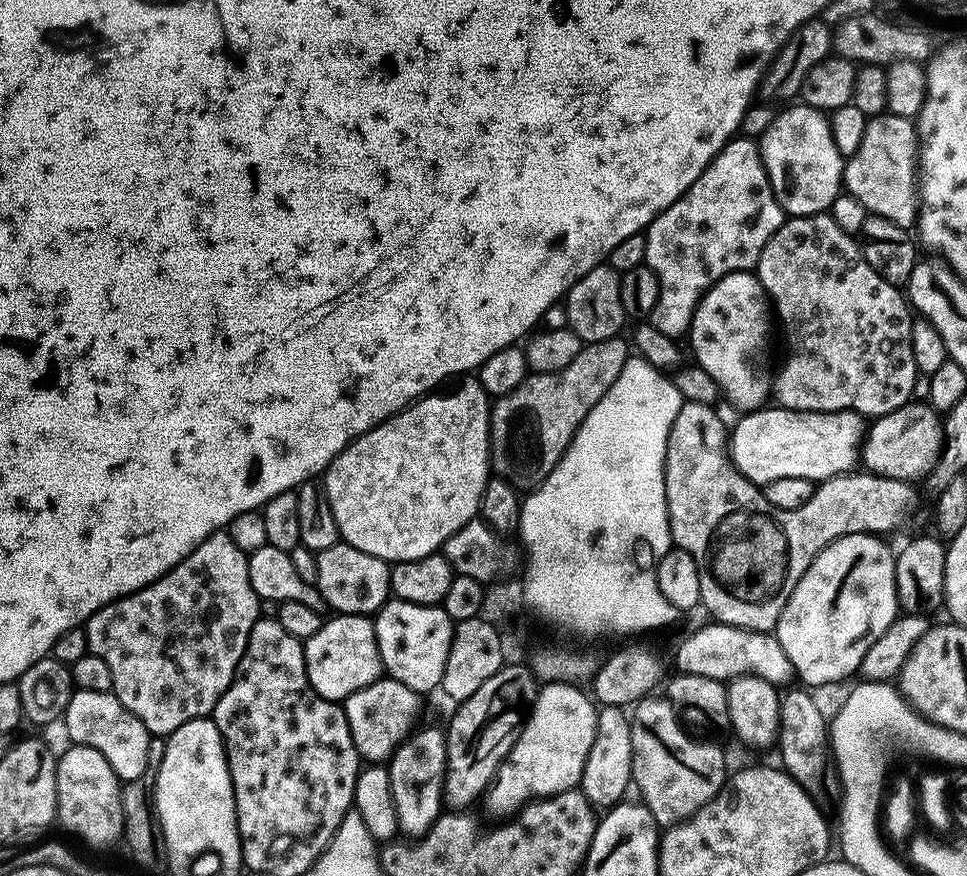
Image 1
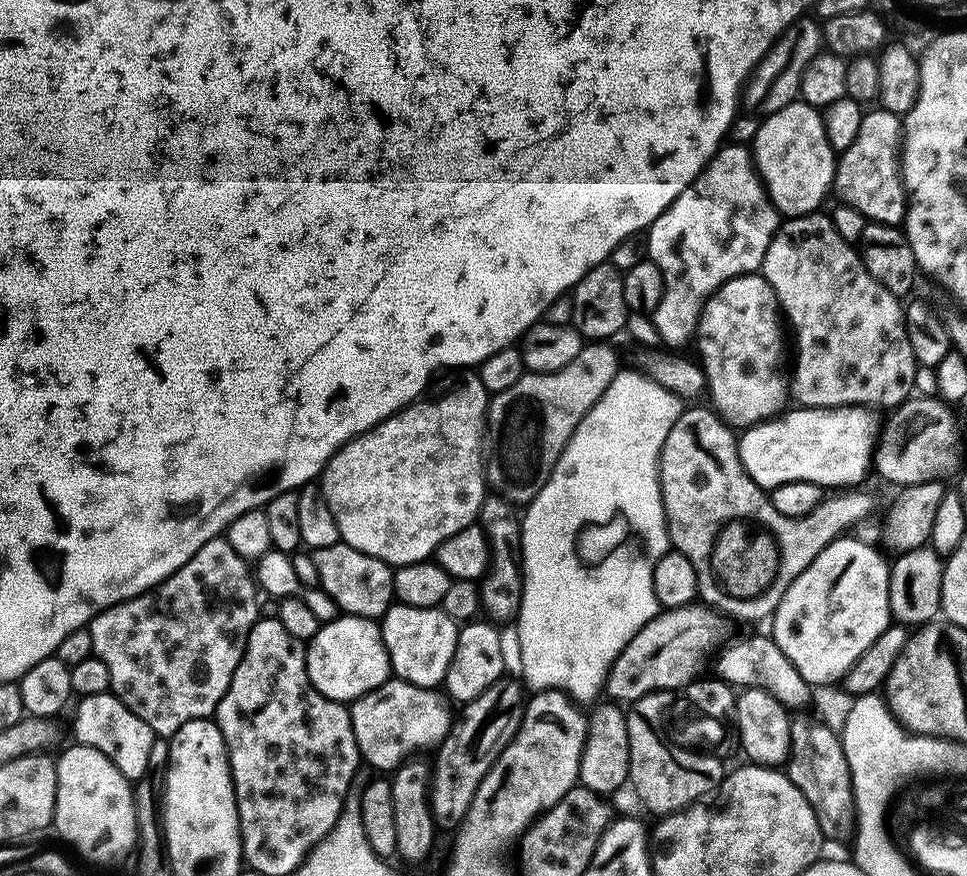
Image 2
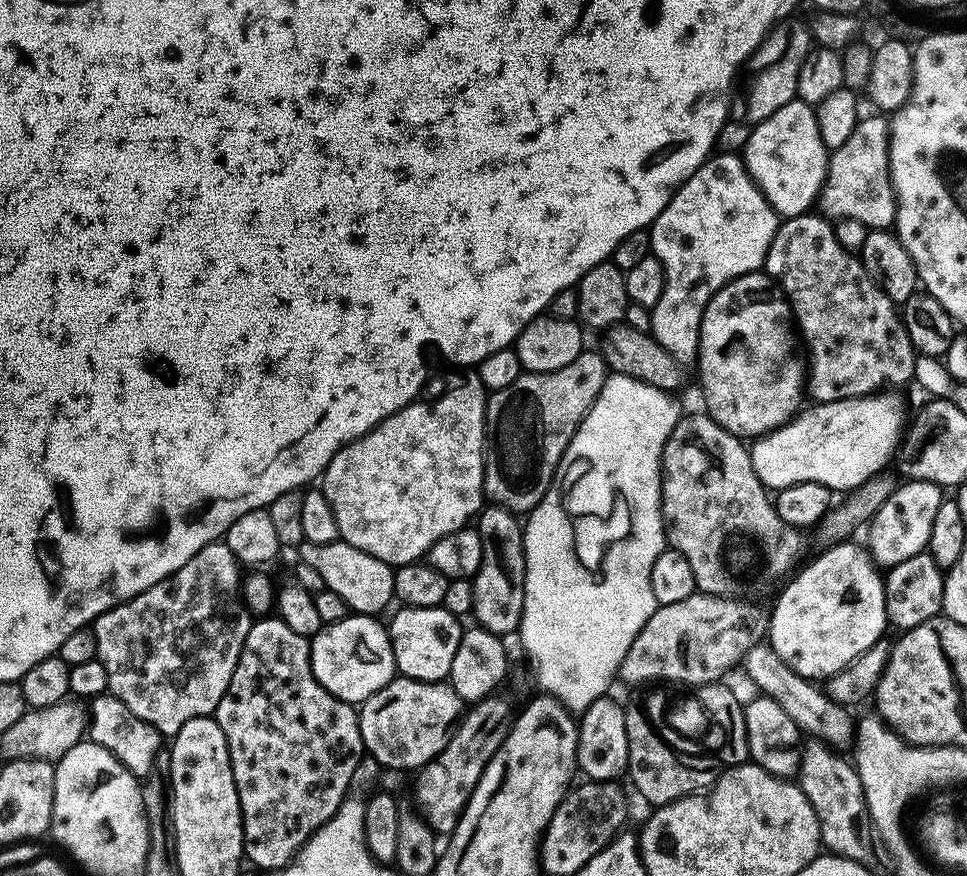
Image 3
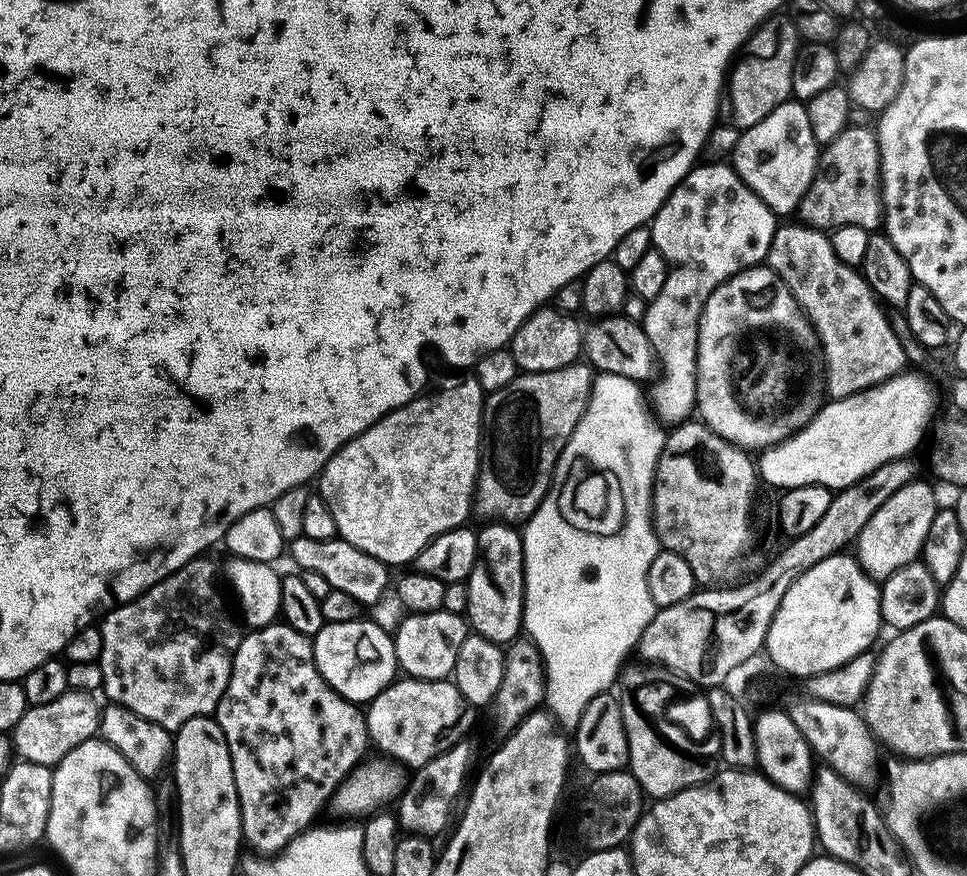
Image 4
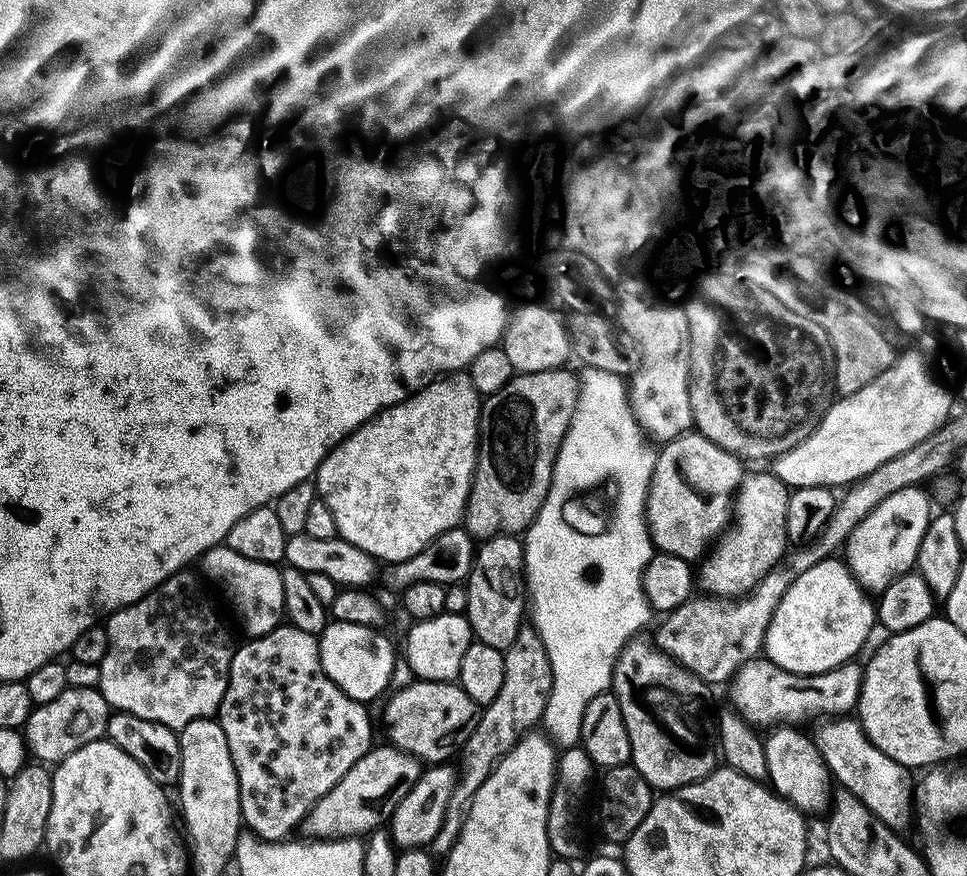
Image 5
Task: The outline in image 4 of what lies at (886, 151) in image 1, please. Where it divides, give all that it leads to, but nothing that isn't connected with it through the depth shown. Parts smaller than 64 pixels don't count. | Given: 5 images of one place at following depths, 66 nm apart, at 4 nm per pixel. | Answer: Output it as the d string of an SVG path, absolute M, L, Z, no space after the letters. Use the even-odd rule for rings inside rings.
M855 124L844 128L842 134L821 151L816 179L798 209L799 219L813 228L833 230L849 224L852 228L876 230L886 219L880 137L871 127Z

